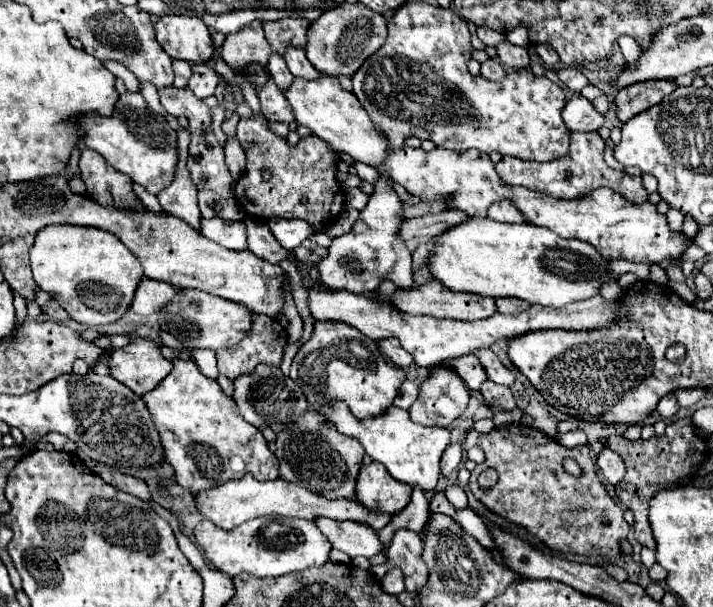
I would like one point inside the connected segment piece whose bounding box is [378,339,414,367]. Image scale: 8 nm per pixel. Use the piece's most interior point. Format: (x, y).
(392, 350)

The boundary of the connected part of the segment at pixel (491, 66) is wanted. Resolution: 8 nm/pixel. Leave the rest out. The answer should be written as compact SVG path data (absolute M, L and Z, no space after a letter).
M490 59L490 61L482 63L482 77L488 81L502 81L506 77L506 71L498 61Z

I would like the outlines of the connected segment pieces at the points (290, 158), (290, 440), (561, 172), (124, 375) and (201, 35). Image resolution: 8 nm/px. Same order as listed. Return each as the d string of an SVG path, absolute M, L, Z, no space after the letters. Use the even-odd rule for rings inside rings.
M264 117L240 119L236 139L240 141L242 149L246 151L248 165L246 165L246 173L234 183L234 197L250 217L256 217L256 219L272 219L272 217L278 217L278 219L306 219L316 231L324 231L330 225L330 219L334 217L334 213L342 213L344 193L342 193L340 183L336 179L336 159L334 159L336 153L334 153L334 149L330 149L330 145L326 145L326 141L322 141L316 135L308 135L308 137L302 137L294 149L290 149L286 145L286 139L274 135L266 127ZM262 169L268 169L272 173L268 183L262 181ZM302 197L308 197L308 205L300 203Z
M316 413L300 415L294 429L286 429L276 437L280 477L326 499L356 499L356 477L360 473L364 455L366 453L358 441L352 437L342 437Z
M574 133L572 143L570 143L570 153L558 161L530 163L530 161L522 161L516 157L502 157L496 163L496 171L504 185L528 187L532 191L542 191L542 193L558 197L558 199L580 199L580 197L588 195L592 189L606 185L610 189L620 191L622 197L628 199L630 203L644 203L648 199L648 191L642 185L642 177L610 169L604 161L604 149L606 149L606 145L598 133ZM566 171L572 173L570 179L566 177Z
M134 337L126 347L114 349L110 355L110 375L124 383L128 389L134 389L136 395L144 395L154 389L168 373L172 371L172 361L168 361L162 351L160 343L150 337Z
M166 15L154 23L156 39L160 47L172 59L184 59L188 63L206 63L214 55L214 43L210 31L198 17Z

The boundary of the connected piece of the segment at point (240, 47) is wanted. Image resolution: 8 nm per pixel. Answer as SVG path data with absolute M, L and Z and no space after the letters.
M252 21L248 29L226 35L220 55L232 69L242 69L248 63L266 65L272 49L264 37L262 21Z

